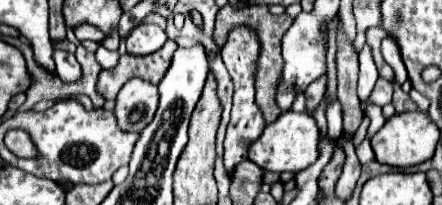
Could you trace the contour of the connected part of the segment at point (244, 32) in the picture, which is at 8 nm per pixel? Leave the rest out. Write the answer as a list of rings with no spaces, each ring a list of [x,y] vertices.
[[[236,26],[236,28],[232,28],[232,32],[228,32],[228,38],[222,46],[222,60],[234,80],[234,106],[232,106],[232,118],[230,118],[226,140],[224,140],[224,166],[230,174],[238,162],[246,160],[248,142],[252,144],[262,134],[262,130],[266,126],[264,116],[254,100],[254,74],[256,74],[256,66],[258,66],[258,56],[260,56],[260,38],[254,32],[254,28]]]

